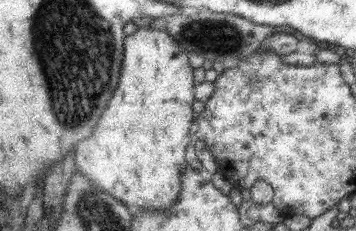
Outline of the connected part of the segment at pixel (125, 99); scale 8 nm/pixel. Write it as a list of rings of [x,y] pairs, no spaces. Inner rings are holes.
[[[141,27],[127,35],[123,41],[123,73],[119,77],[119,89],[115,89],[107,111],[99,119],[99,125],[91,131],[91,137],[75,146],[73,155],[75,170],[88,181],[100,187],[109,196],[117,198],[131,210],[165,210],[177,200],[181,191],[185,147],[189,143],[189,127],[193,119],[193,71],[185,51],[179,49],[169,34],[159,29]]]

